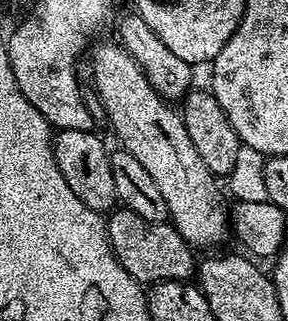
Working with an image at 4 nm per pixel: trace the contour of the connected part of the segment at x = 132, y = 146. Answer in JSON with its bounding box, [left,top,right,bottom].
[91,43,231,251]

